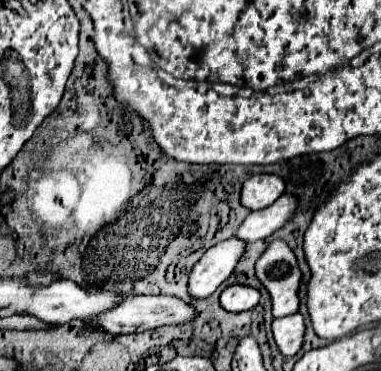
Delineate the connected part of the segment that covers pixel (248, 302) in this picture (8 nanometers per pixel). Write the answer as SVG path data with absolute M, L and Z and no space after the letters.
M232 284L220 294L220 304L228 312L252 310L258 304L258 300L260 300L260 292L252 286L244 286L244 284Z

